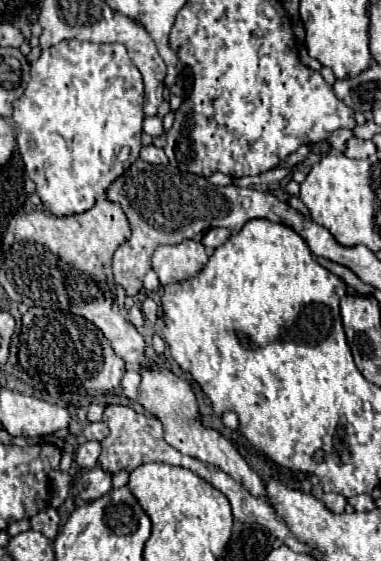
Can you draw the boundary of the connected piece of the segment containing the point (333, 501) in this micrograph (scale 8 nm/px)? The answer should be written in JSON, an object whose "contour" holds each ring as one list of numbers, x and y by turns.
{"contour":[[324,493,322,501,324,501,324,505,326,505,332,513,342,513,342,511,344,511,344,507,348,505,346,497,344,497,344,495,340,495,340,493]]}

